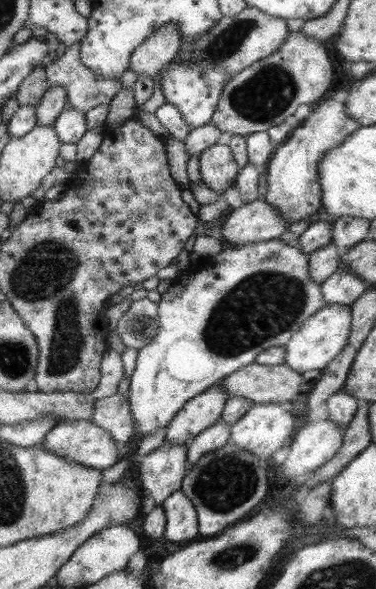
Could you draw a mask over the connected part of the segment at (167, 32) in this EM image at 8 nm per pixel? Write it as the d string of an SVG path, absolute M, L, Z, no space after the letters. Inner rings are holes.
M175 23L157 28L145 43L137 46L130 57L130 67L139 75L156 78L159 71L175 59L181 48L181 31Z

